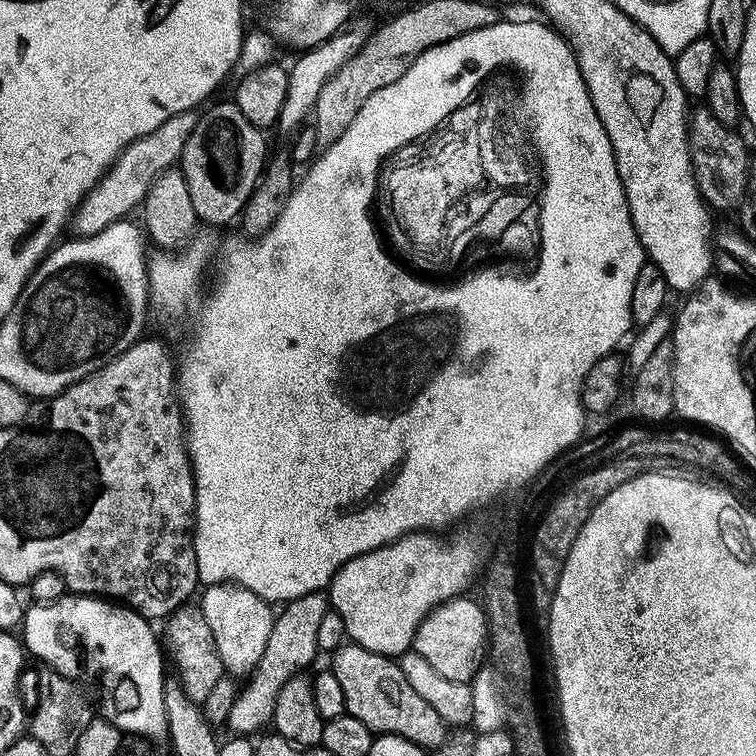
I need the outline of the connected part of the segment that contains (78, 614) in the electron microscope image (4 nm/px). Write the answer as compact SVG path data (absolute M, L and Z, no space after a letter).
M65 594L52 604L33 603L31 607L25 611L22 621L22 643L31 655L33 652L41 660L41 665L53 668L66 679L83 686L99 715L118 726L121 733L142 736L151 742L163 741L167 737L168 719L164 705L166 656L149 621L127 606L79 594Z

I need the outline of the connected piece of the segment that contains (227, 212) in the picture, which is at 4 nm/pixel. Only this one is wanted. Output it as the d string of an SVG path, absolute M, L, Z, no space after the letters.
M235 102L207 108L199 113L178 161L190 190L191 201L194 202L194 211L199 223L204 226L228 224L231 220L233 223L239 217L257 182L264 175L270 156L268 144L264 141L265 133L242 115Z

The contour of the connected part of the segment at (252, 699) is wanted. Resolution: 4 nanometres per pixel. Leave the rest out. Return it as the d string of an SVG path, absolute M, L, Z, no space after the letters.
M323 591L311 592L297 600L289 600L283 605L281 612L275 613L272 629L267 640L260 649L260 660L256 663L256 671L247 677L248 685L239 689L238 695L230 706L227 727L232 727L236 734L259 733L272 723L274 702L278 698L278 690L290 682L290 678L301 675L304 667L316 656L316 643L320 640L320 627L324 619L330 616L330 601Z

